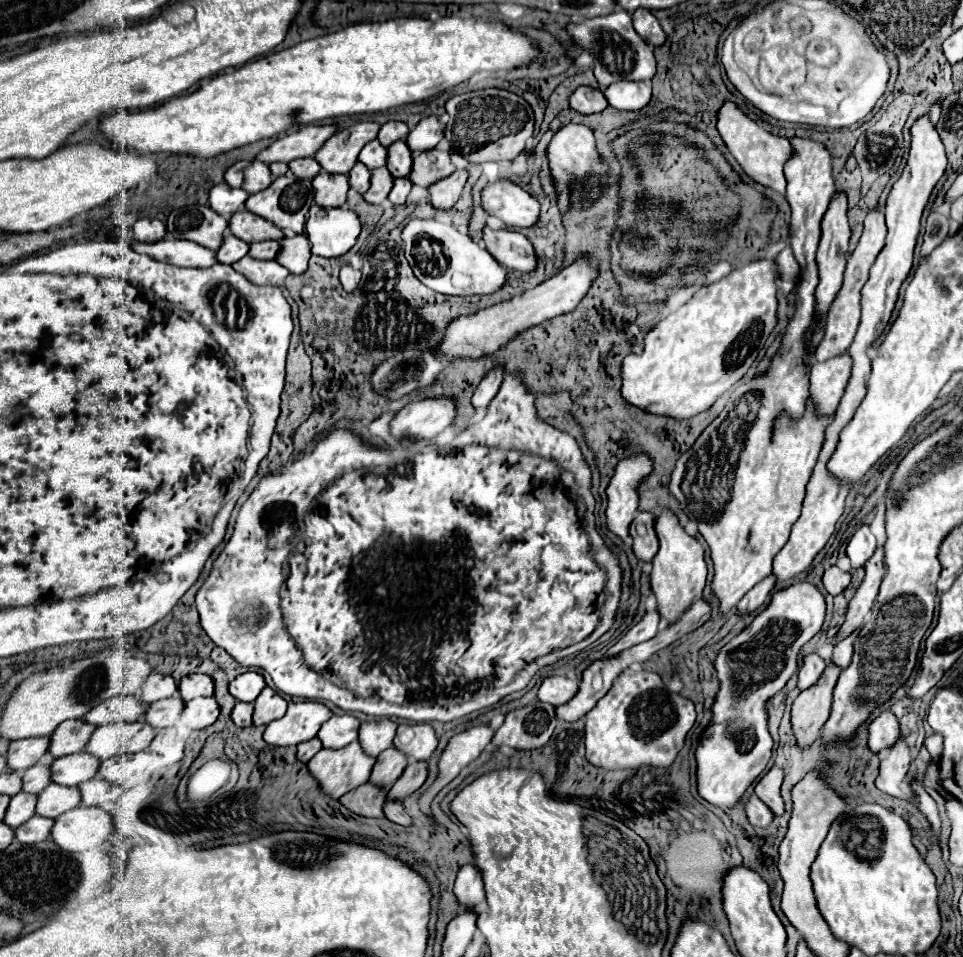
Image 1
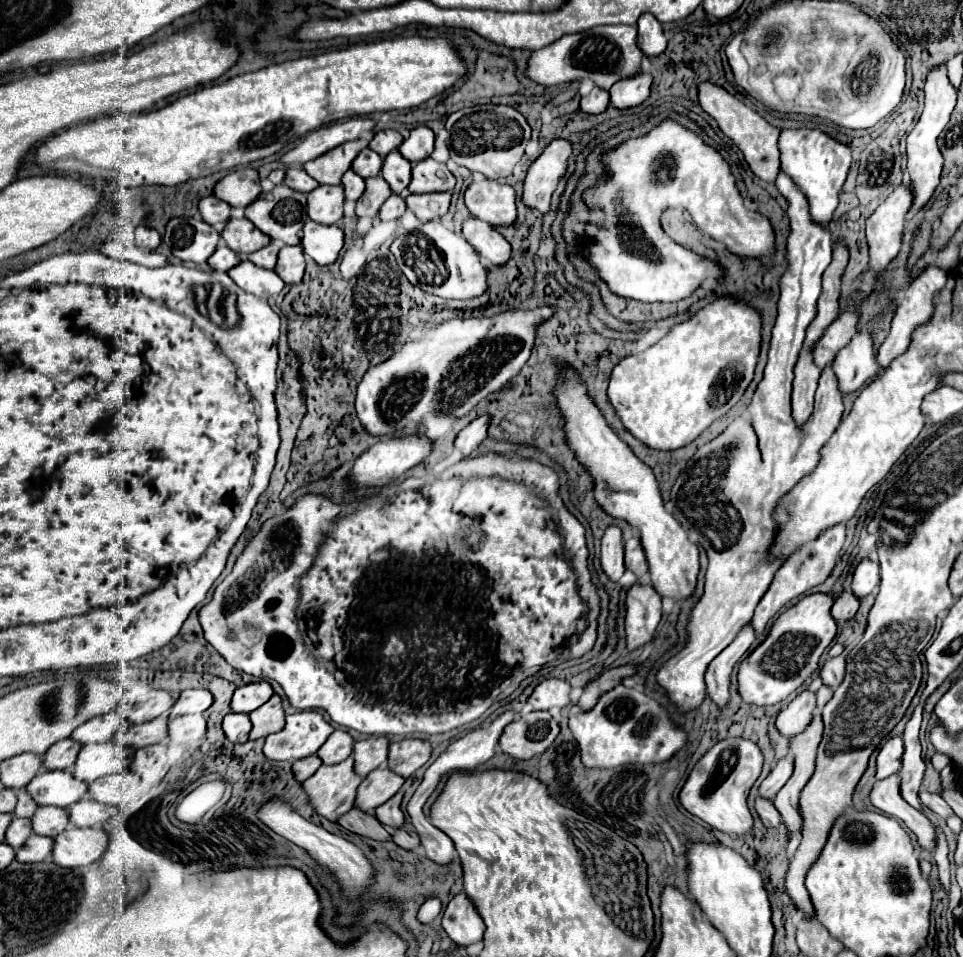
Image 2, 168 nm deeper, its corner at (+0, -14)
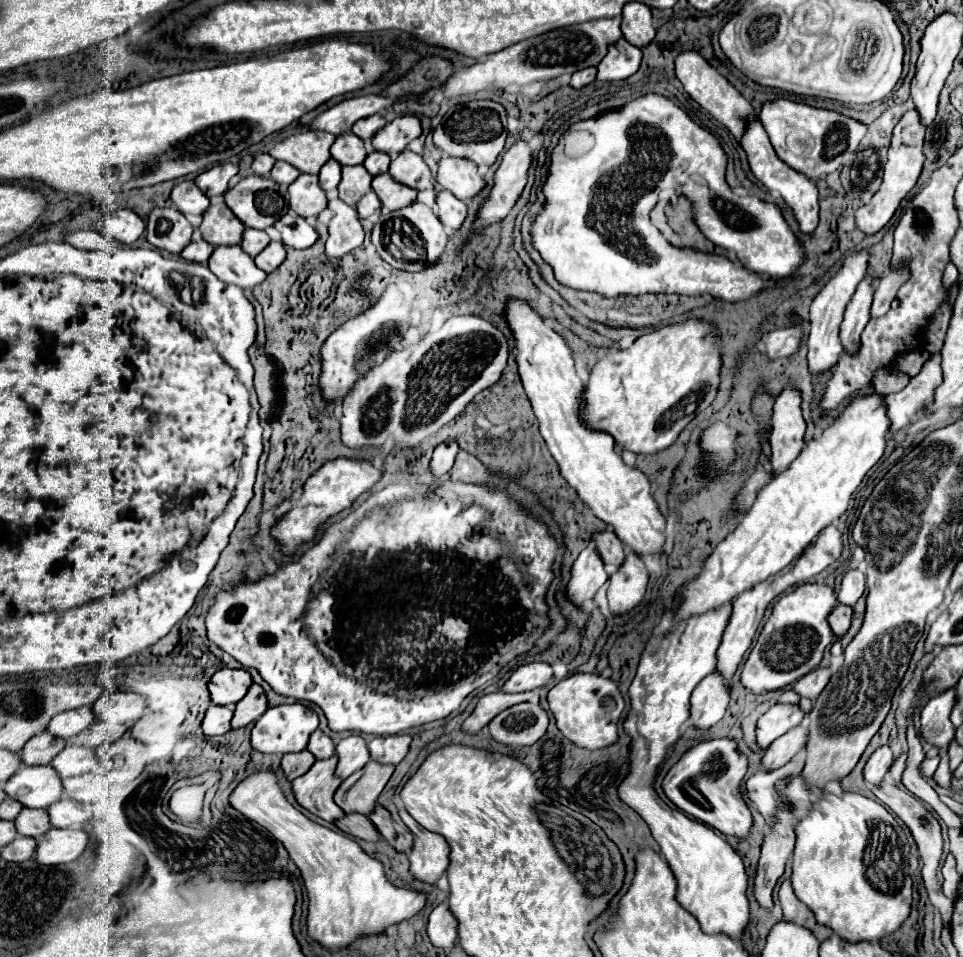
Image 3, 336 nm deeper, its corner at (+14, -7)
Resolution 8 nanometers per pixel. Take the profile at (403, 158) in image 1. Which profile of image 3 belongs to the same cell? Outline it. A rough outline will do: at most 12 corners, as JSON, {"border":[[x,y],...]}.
{"border":[[370,152],[364,160],[372,176],[388,172],[390,156]]}

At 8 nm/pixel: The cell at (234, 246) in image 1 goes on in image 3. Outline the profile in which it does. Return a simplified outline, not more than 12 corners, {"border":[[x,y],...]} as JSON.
{"border":[[194,238],[180,256],[188,262],[206,262],[214,246]]}

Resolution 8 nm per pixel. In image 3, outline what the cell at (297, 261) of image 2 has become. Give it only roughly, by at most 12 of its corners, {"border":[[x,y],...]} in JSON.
{"border":[[272,242],[254,258],[256,266],[274,272],[286,260],[282,242]]}

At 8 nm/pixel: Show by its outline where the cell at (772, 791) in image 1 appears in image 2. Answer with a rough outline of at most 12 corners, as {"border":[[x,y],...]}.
{"border":[[792,753],[782,757],[760,785],[760,795],[774,799],[794,771]]}

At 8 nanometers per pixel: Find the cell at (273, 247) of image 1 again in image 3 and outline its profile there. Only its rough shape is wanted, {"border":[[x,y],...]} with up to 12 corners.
{"border":[[246,228],[240,246],[256,256],[268,246],[266,232]]}

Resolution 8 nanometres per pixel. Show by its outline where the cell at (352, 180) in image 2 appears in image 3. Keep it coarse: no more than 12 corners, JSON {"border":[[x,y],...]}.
{"border":[[334,158],[322,166],[320,186],[336,190],[340,166]]}

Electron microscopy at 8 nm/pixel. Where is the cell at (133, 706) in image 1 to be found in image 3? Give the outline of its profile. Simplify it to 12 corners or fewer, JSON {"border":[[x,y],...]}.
{"border":[[92,708],[56,714],[46,732],[70,740],[94,722]]}

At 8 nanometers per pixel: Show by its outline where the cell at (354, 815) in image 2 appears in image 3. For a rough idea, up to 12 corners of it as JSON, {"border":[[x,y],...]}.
{"border":[[346,814],[334,824],[354,838],[376,842],[380,832],[364,814]]}

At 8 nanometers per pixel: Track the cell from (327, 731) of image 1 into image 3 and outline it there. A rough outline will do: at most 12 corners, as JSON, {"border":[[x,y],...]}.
{"border":[[316,730],[306,746],[316,758],[330,758],[334,742]]}

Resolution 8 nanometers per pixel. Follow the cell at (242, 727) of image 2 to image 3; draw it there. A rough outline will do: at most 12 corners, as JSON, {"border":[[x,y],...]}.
{"border":[[212,704],[202,730],[206,736],[230,730],[232,706]]}

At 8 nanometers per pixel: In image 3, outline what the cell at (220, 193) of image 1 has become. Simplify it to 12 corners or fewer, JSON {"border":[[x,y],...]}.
{"border":[[192,180],[178,184],[170,198],[198,228],[210,200]]}

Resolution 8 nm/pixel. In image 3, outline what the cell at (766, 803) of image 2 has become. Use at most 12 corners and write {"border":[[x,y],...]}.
{"border":[[802,756],[786,766],[760,770],[746,780],[746,796],[770,820],[776,788],[802,770]]}

